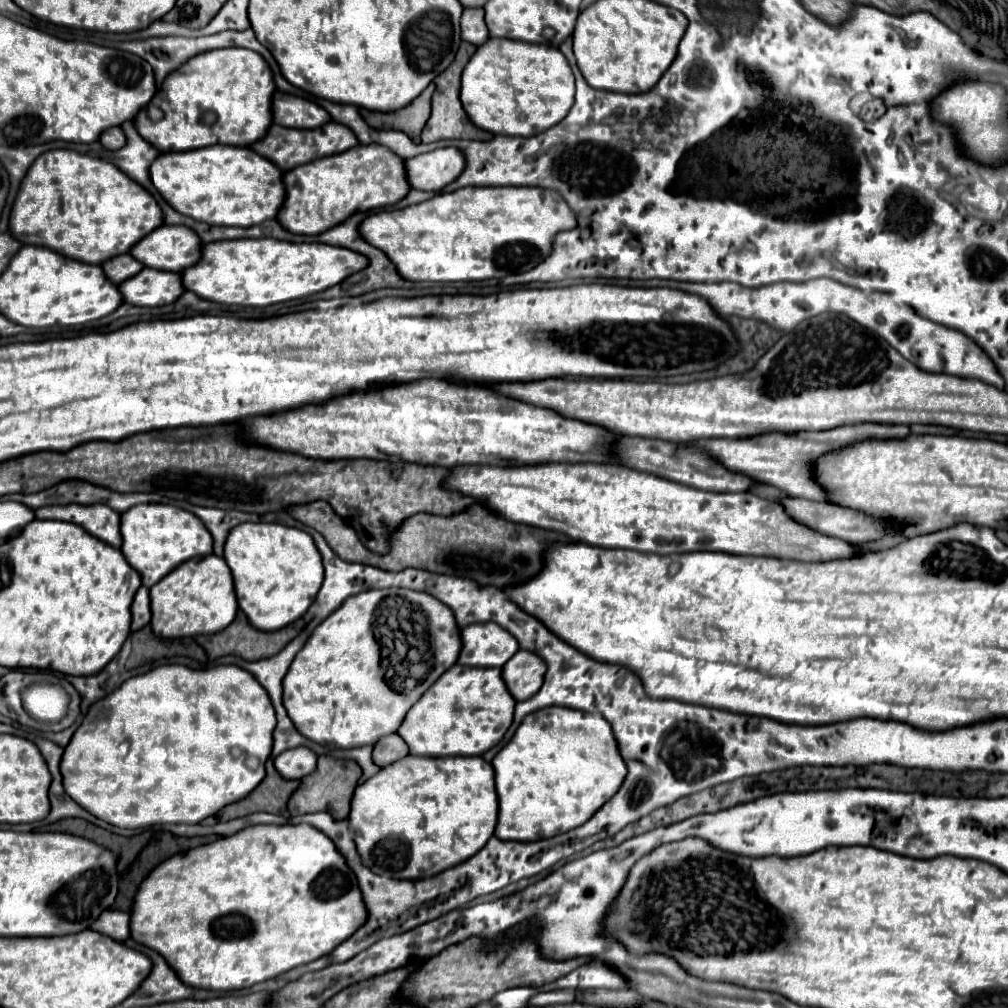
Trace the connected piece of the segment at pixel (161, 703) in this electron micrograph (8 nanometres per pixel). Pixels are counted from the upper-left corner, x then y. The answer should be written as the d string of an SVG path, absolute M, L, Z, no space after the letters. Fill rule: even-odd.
M181 664L157 666L147 674L129 678L129 682L121 684L117 690L113 690L113 694L109 694L107 698L103 698L101 702L91 706L83 724L75 730L71 742L65 748L65 754L61 760L63 786L65 786L65 792L79 806L83 806L85 810L95 814L97 818L101 818L113 826L119 826L119 828L145 828L145 826L153 826L153 824L197 824L197 822L205 820L207 816L217 814L223 806L245 798L265 778L265 762L267 762L271 748L273 748L273 728L275 728L275 710L269 700L269 694L247 670L233 666L233 664L205 668L205 670L191 670ZM101 708L107 710L105 720L97 720L97 714L101 712ZM249 756L259 760L259 766L255 770L247 768L247 764L245 764L245 760Z

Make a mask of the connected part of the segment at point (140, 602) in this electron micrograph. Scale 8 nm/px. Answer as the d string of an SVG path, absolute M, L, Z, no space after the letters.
M141 586L135 594L135 600L131 604L131 614L133 614L133 622L131 622L131 630L139 630L143 626L147 626L151 622L151 610L149 610L149 590L145 586Z

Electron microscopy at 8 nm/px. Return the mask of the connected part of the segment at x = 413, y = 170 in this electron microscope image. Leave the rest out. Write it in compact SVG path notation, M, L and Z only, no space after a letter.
M447 146L409 158L405 162L411 188L417 190L441 190L465 170L465 154L459 148Z

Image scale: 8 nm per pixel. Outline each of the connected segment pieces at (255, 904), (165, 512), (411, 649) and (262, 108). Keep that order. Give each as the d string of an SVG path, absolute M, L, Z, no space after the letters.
M255 824L255 826L249 826L249 833L231 834L231 836L219 838L211 844L191 848L185 854L175 854L175 856L167 858L165 862L161 862L141 882L139 892L135 896L135 906L133 906L133 914L131 914L131 938L147 948L157 950L169 962L169 966L179 974L179 978L189 986L211 988L211 990L239 990L239 988L249 988L257 982L271 980L295 966L309 964L311 960L317 960L317 958L333 952L341 942L351 938L363 926L365 920L367 920L367 908L365 908L357 878L327 834L323 834L321 830L317 830L311 824L285 824L285 826Z
M137 504L123 512L121 538L123 544L119 550L129 566L139 572L147 588L157 584L181 562L213 552L213 538L209 530L205 530L203 522L195 514L171 504Z
M381 588L381 590L365 590L357 596L351 596L349 600L345 600L325 622L321 622L317 626L317 630L313 630L313 634L309 636L309 642L303 646L303 650L297 654L297 658L293 660L289 674L285 676L283 682L283 702L287 708L289 718L293 720L295 728L307 736L309 740L323 744L327 748L357 748L357 746L369 746L375 744L379 738L397 732L397 728L401 726L405 714L409 712L409 708L421 698L421 694L443 674L447 672L459 658L461 652L461 628L455 622L455 616L451 612L449 606L445 606L443 602L439 602L437 598L433 598L427 592L417 592L417 590L407 590L407 588Z
M221 48L203 52L199 56L193 56L189 62L185 62L179 70L171 72L161 90L153 98L153 106L163 110L163 118L153 122L147 114L147 110L141 110L135 116L135 126L139 134L151 142L161 152L171 150L197 150L207 148L215 144L229 144L229 146L249 146L257 142L257 138L265 136L265 130L273 124L273 108L271 98L275 92L273 72L265 58L253 50L247 48Z

